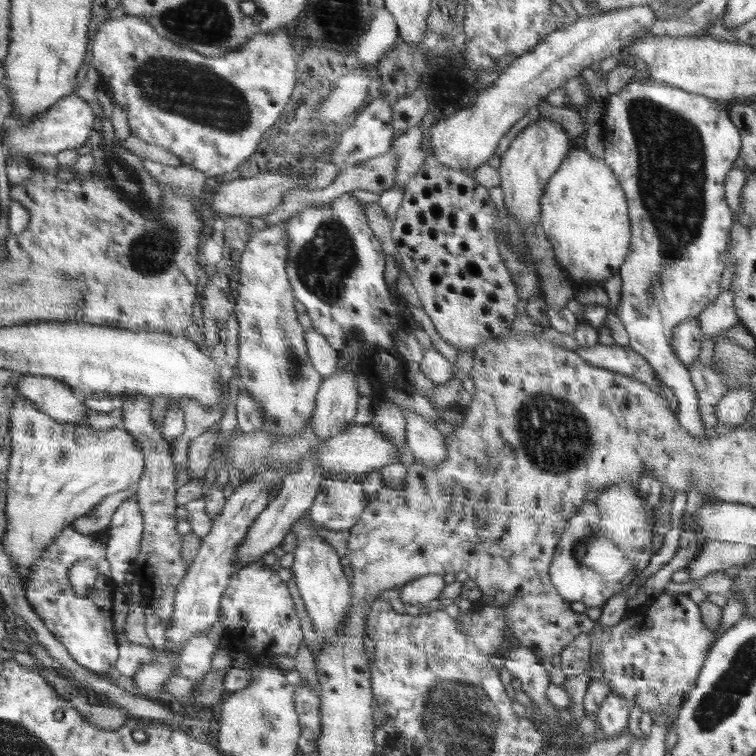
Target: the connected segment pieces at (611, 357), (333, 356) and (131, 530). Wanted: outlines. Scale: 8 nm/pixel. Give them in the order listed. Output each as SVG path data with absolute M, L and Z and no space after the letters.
M598 344L592 347L579 347L575 349L578 357L584 359L590 365L597 365L599 368L610 370L624 376L634 377L634 380L646 383L662 400L666 400L663 391L659 391L658 385L654 379L657 375L654 369L650 367L646 358L642 354L634 352L634 349L623 348L617 344L612 346L603 346Z
M313 329L306 332L306 341L313 368L322 374L324 379L336 374L340 352L334 349L322 334Z
M136 496L120 504L112 515L107 532L107 559L111 576L118 590L124 590L127 585L124 576L138 556L143 533L142 512Z

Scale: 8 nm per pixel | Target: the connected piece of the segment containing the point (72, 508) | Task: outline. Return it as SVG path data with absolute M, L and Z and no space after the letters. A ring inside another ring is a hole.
M16 380L12 382L17 396L11 424L14 450L9 471L9 527L1 543L13 556L15 564L25 568L21 574L28 587L35 566L41 562L57 536L104 496L135 486L140 474L144 474L146 460L144 454L138 452L136 436L126 434L126 429L108 429L110 446L108 442L102 442L100 446L98 440L90 444L84 434L78 444L74 426L64 423L62 428L54 417L38 409L34 401L20 393ZM94 456L96 462L92 460Z

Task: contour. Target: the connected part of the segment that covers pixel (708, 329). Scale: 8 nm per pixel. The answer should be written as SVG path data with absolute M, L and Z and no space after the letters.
M731 287L728 291L718 295L713 300L713 303L706 307L697 318L700 320L698 327L700 327L704 337L714 337L714 335L726 333L726 331L730 331L730 328L738 324L739 320L734 310Z

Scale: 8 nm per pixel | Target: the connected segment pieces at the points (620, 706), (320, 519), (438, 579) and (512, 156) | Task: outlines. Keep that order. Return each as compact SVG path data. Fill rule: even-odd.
M610 693L599 704L596 723L600 726L597 738L608 739L620 736L627 730L630 702L621 694Z
M325 479L306 515L316 524L338 532L354 527L368 504L360 482Z
M427 574L403 585L398 597L403 604L424 607L430 600L438 599L445 588L446 582L443 576Z
M539 118L520 131L501 156L499 187L504 193L508 215L516 216L520 225L531 227L541 222L541 196L544 195L546 183L567 157L568 142L568 134L561 124Z

